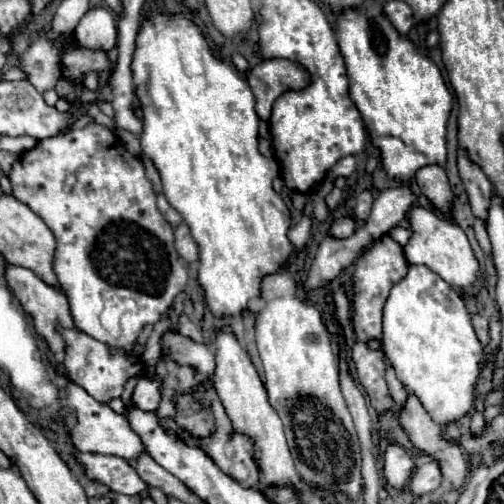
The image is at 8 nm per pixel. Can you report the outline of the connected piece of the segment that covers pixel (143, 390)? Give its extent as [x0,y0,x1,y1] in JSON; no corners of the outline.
[134,375,162,411]

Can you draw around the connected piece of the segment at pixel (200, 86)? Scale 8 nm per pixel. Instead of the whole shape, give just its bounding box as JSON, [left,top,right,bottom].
[132,13,294,319]

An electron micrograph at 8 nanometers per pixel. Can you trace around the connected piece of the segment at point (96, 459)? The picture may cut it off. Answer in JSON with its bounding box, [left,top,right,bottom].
[74,453,148,495]

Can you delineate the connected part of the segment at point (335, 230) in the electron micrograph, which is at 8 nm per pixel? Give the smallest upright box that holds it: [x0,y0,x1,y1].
[328,219,354,239]

